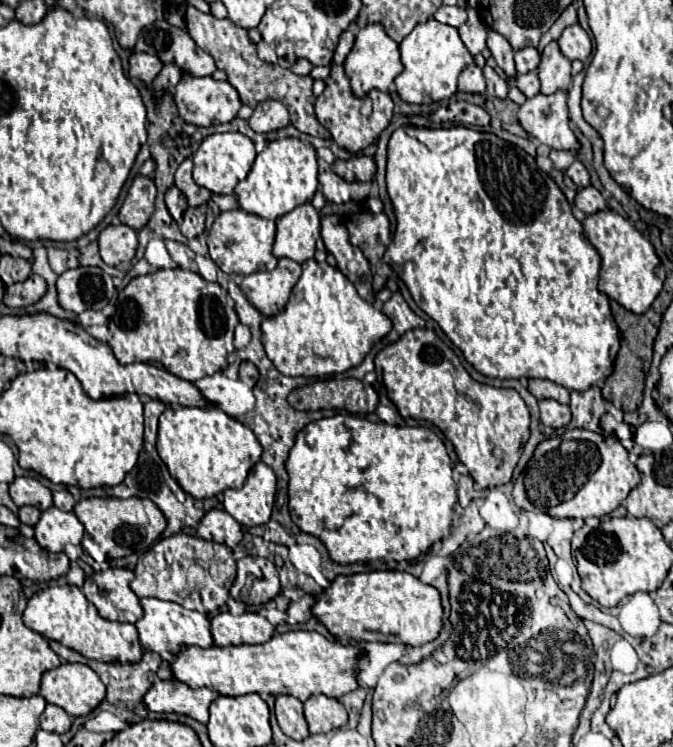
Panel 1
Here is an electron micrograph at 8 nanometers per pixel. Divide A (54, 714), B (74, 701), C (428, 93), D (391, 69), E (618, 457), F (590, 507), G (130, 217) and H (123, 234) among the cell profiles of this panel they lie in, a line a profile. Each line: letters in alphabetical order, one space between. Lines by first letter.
A
B
C
D
E F
G
H

